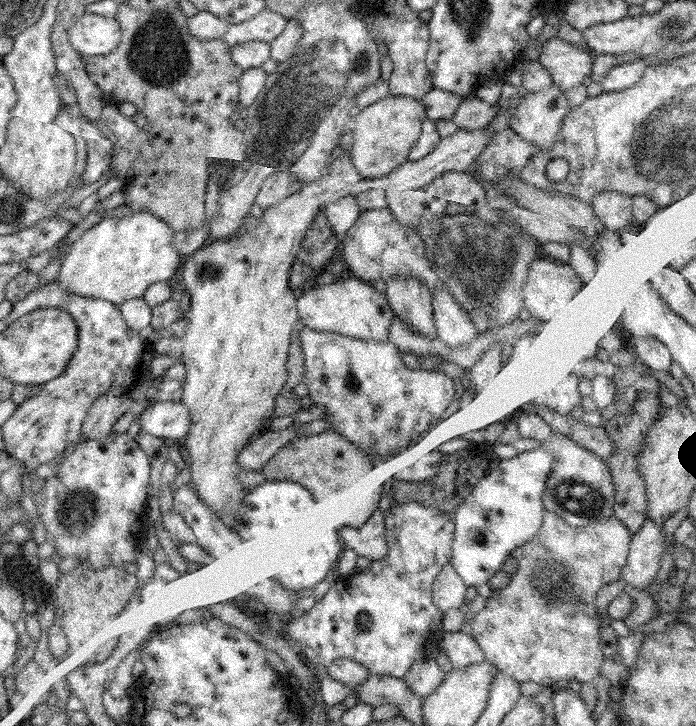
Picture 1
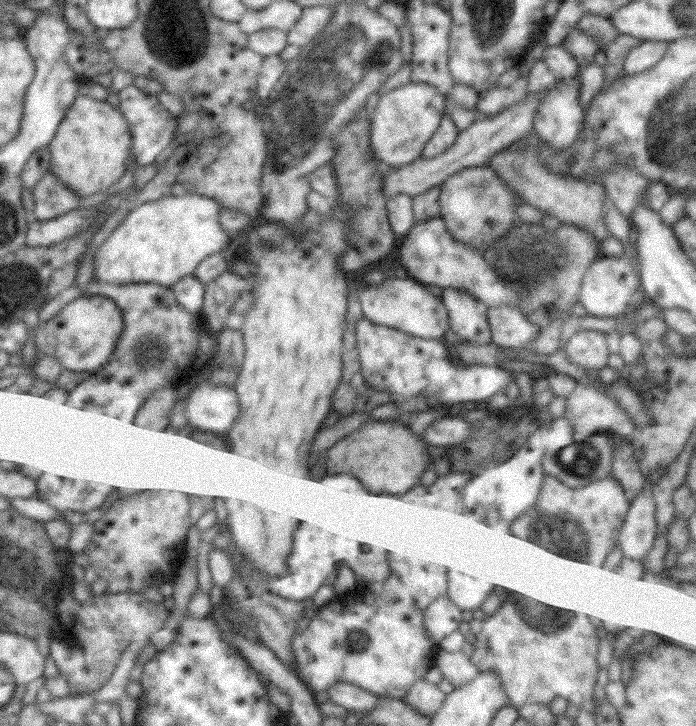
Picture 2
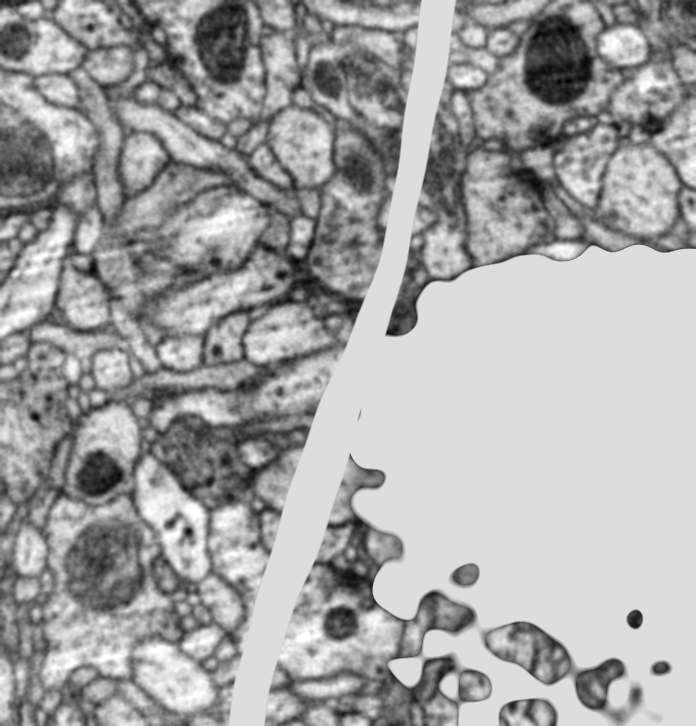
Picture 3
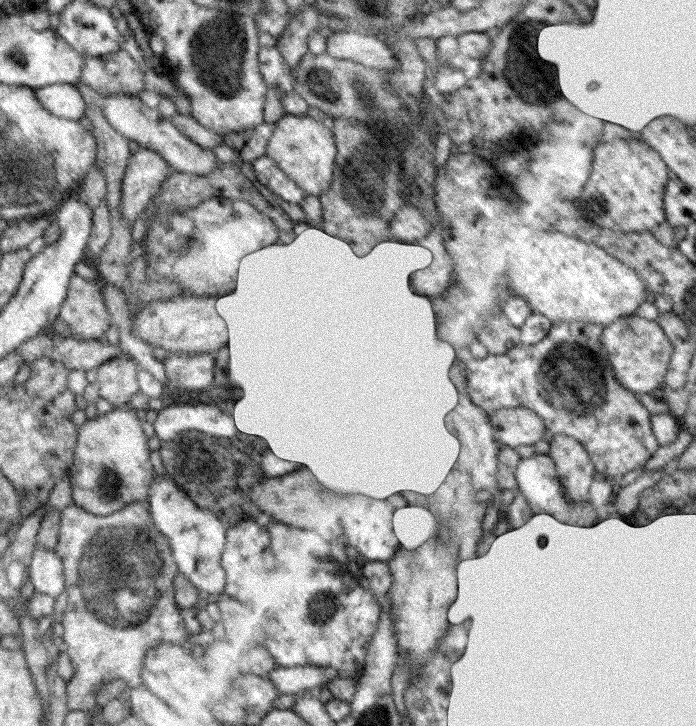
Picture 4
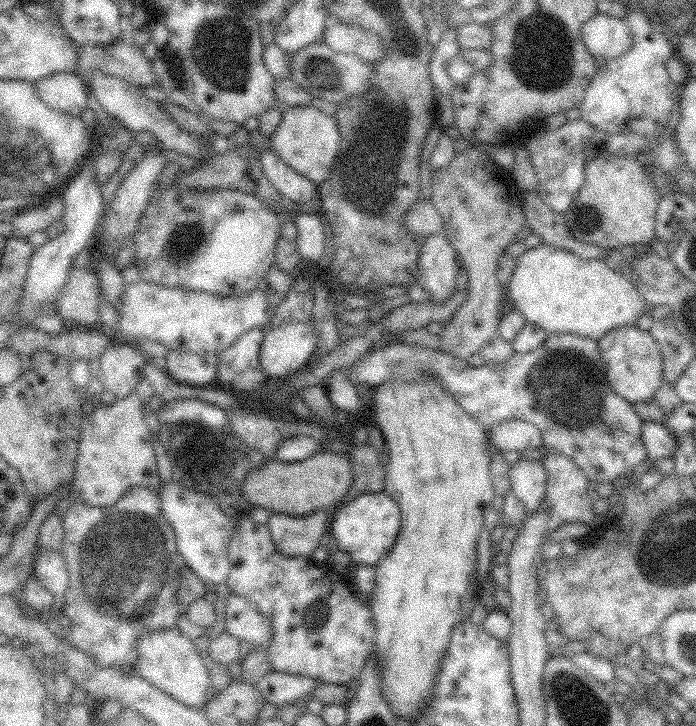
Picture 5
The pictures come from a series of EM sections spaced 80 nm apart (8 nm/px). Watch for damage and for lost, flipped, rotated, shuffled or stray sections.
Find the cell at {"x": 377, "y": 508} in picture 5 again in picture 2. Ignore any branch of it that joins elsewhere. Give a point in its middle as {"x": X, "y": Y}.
{"x": 326, "y": 549}

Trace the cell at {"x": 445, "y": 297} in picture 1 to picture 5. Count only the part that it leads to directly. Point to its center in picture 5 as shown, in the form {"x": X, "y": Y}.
{"x": 192, "y": 369}

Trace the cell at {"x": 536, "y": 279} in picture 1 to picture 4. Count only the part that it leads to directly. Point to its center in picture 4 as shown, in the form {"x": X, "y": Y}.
{"x": 85, "y": 310}

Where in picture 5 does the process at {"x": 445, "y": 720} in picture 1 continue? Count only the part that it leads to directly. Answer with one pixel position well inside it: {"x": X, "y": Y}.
{"x": 168, "y": 660}

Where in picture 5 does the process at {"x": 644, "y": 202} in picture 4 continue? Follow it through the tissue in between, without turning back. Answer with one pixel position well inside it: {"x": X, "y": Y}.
{"x": 618, "y": 207}

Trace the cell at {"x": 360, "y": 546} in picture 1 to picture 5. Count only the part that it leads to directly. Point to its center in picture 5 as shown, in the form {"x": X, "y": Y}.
{"x": 296, "y": 537}

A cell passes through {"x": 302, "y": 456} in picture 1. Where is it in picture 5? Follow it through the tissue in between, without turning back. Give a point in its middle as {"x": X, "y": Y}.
{"x": 284, "y": 488}

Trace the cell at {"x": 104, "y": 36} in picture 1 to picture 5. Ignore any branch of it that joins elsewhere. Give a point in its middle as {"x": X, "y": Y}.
{"x": 604, "y": 35}

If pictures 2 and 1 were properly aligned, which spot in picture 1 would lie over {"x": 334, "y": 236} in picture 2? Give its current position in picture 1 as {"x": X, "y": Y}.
{"x": 276, "y": 250}

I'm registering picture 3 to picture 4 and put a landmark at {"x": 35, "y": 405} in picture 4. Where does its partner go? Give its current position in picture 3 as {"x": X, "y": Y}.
{"x": 30, "y": 395}

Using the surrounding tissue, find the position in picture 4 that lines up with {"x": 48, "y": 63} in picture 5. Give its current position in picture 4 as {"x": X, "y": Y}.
{"x": 43, "y": 71}

